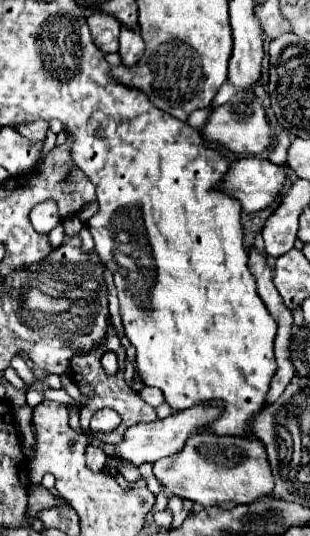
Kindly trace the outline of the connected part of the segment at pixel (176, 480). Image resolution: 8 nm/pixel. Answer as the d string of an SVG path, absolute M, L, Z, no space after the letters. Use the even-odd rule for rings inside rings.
M207 431L191 435L179 453L155 461L153 473L169 493L203 507L217 505L221 509L233 509L235 505L253 503L269 495L275 487L265 445L257 437L215 437Z

